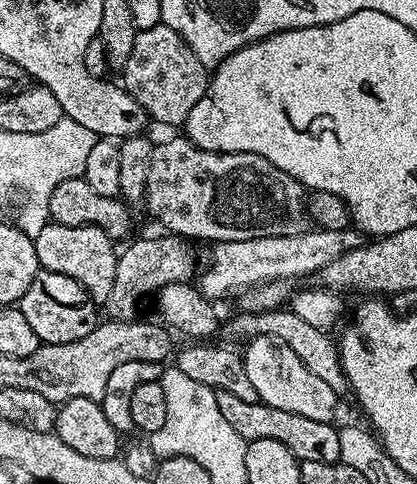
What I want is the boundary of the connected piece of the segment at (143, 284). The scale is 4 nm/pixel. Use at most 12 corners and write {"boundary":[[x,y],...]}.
{"boundary":[[144,237],[119,250],[107,316],[135,321],[143,297],[191,282],[189,242]]}

